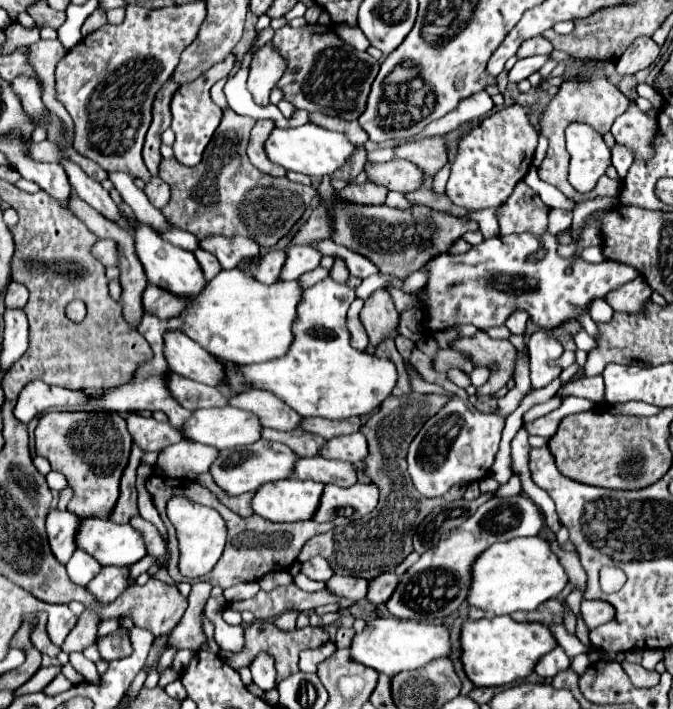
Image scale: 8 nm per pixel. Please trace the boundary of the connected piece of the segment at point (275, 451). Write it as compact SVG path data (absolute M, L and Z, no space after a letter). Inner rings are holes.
M258 439L252 445L232 447L232 449L220 451L220 457L214 461L210 473L212 473L214 481L226 493L242 495L242 493L248 493L248 491L258 491L264 483L288 479L294 473L296 461L298 461L298 457L284 443L272 443L272 441L266 441L266 439Z

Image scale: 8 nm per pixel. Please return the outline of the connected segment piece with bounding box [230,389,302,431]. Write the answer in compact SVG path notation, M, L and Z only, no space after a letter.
M252 389L236 397L230 397L230 403L238 409L256 413L264 427L272 427L278 431L292 431L302 421L302 417L294 409L290 409L274 393L268 393L264 389Z

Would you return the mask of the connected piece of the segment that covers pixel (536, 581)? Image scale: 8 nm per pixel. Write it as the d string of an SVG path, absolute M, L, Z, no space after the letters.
M520 537L520 539L496 543L476 559L476 565L472 565L472 589L468 595L468 603L472 607L486 611L488 615L510 615L518 609L534 611L540 603L558 597L560 591L566 587L566 583L568 583L568 575L560 565L558 555L550 549L550 543L540 537Z

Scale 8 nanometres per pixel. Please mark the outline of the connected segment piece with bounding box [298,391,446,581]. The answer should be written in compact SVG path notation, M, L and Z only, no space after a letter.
M410 391L400 397L386 397L382 407L360 429L366 435L370 449L368 457L364 459L366 475L378 485L380 503L370 515L352 521L350 527L336 527L324 535L312 537L298 555L300 563L312 559L314 555L322 555L330 561L336 575L354 575L372 581L386 571L394 571L412 553L414 531L434 507L444 505L446 501L426 499L416 493L416 487L406 473L406 451L426 419L436 415L444 405L446 395L422 395Z

